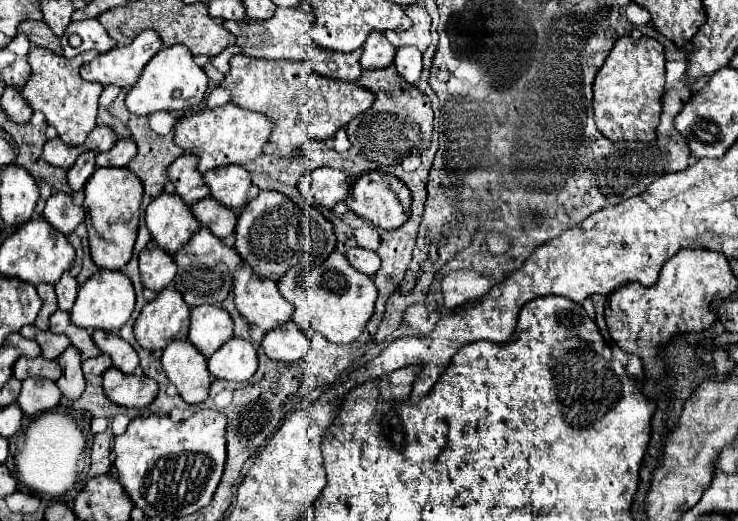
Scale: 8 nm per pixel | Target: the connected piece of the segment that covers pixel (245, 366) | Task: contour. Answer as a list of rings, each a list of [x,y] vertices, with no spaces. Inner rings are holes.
[[[231,338],[209,358],[209,372],[213,378],[243,382],[257,370],[257,350],[245,338]]]

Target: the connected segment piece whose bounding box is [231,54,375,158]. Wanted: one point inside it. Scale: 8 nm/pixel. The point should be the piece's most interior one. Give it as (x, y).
(305, 106)

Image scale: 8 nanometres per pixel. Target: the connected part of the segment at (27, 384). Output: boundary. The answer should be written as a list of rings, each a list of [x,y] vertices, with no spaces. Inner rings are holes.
[[[27,378],[23,380],[21,394],[17,398],[21,410],[27,416],[37,416],[55,408],[61,400],[61,390],[49,378]]]

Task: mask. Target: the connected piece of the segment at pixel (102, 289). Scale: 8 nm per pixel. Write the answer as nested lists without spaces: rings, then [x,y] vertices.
[[[99,270],[85,284],[79,286],[79,296],[71,310],[71,322],[87,330],[101,328],[105,332],[117,332],[129,320],[133,308],[135,308],[135,290],[127,274],[117,270]]]

